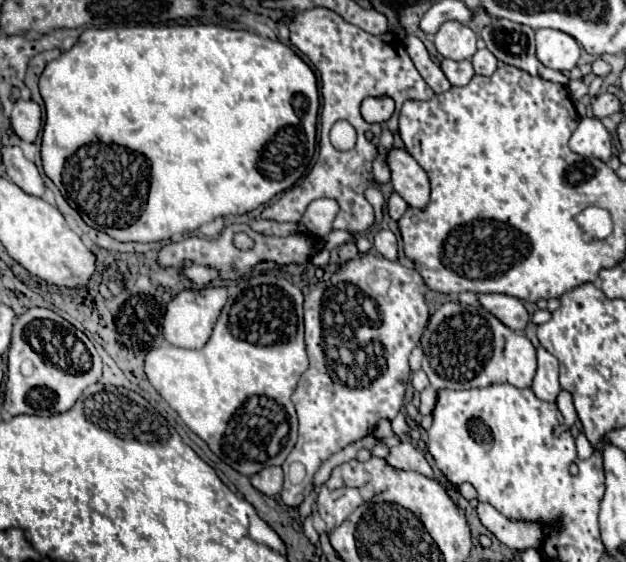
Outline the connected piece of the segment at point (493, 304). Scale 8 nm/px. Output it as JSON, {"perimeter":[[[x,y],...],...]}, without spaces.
{"perimeter":[[[477,295],[479,303],[491,311],[503,325],[513,331],[523,331],[529,323],[529,313],[523,303],[511,295]]]}

